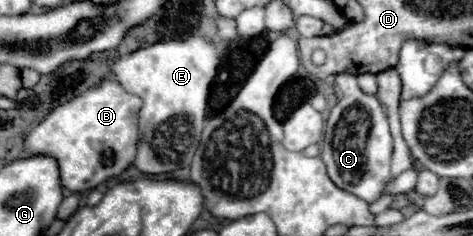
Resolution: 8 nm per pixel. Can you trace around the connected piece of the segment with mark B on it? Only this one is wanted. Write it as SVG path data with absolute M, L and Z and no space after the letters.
M104 80L100 86L88 88L86 92L74 96L66 104L54 108L26 138L26 156L48 154L58 160L62 186L70 192L84 192L96 188L100 182L120 176L126 168L134 164L136 144L138 144L138 110L142 100L136 94L126 92L116 80Z

